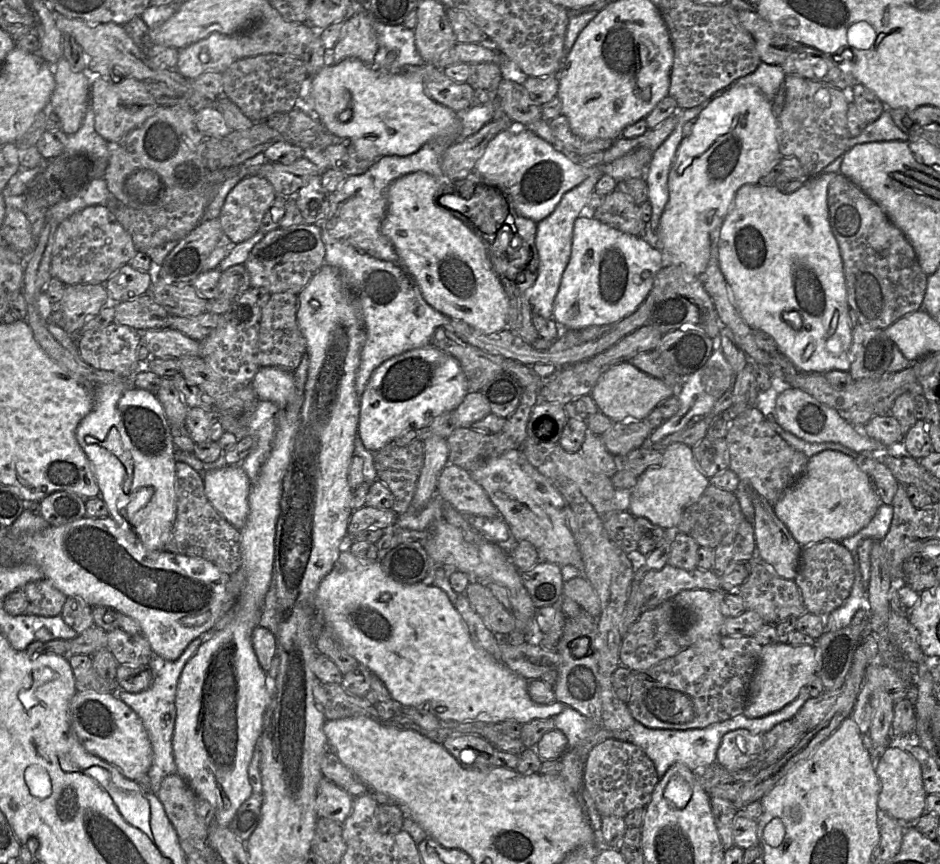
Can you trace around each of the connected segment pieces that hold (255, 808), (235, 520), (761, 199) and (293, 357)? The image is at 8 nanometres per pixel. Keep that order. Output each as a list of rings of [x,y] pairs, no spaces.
[[[252,793],[238,808],[229,825],[237,839],[244,843],[244,848],[245,842],[259,825],[262,803],[262,793]]]
[[[239,465],[209,469],[203,474],[205,494],[213,507],[239,531],[249,511],[250,479]]]
[[[820,173],[810,177],[802,187],[792,193],[783,193],[774,186],[743,185],[736,192],[733,205],[726,215],[719,232],[718,264],[728,284],[728,292],[730,289],[744,321],[752,329],[760,329],[768,333],[775,340],[777,350],[789,358],[799,372],[825,373],[831,370],[848,372],[851,366],[850,350],[853,329],[850,325],[850,307],[847,298],[843,261],[839,245],[829,223],[827,203],[828,186],[836,174],[838,173]]]
[[[291,292],[271,294],[262,309],[258,333],[258,364],[260,367],[275,366],[293,373],[307,352],[306,339],[297,321],[298,295]]]

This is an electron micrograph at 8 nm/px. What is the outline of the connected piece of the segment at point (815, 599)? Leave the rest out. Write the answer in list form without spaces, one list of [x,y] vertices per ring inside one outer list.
[[[822,541],[803,547],[796,582],[807,612],[826,617],[841,606],[850,595],[855,579],[851,552],[841,542]]]

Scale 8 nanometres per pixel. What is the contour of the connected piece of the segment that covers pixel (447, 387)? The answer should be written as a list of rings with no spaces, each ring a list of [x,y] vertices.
[[[431,343],[406,351],[383,362],[372,373],[360,398],[357,436],[365,448],[374,453],[408,430],[423,432],[438,416],[456,410],[467,393],[465,375],[454,357]]]

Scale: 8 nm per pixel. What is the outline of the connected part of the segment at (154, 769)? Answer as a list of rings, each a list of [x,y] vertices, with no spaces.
[[[201,634],[198,638],[194,639],[186,647],[181,656],[174,661],[169,661],[154,655],[147,665],[153,676],[151,686],[141,692],[131,693],[120,690],[119,693],[115,694],[137,714],[148,733],[153,752],[152,764],[148,775],[151,782],[151,791],[154,794],[158,793],[161,783],[166,776],[176,773],[172,739],[176,719],[175,699],[177,685],[186,663],[203,644],[204,640],[205,634]]]

